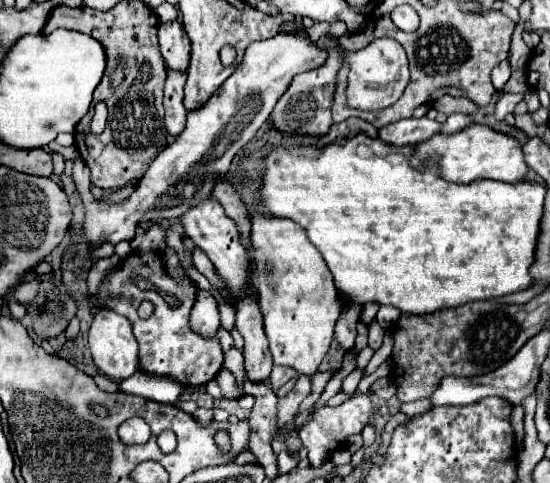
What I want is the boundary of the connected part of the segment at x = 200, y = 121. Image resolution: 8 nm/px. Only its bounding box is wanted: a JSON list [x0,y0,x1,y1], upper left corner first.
[72,35,327,245]

